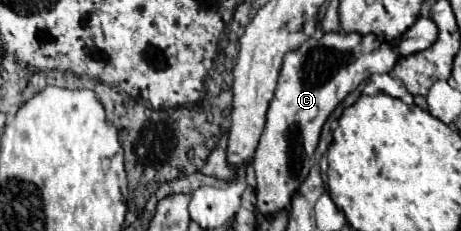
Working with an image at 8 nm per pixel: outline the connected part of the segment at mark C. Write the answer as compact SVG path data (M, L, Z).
M419 17L397 41L397 47L379 41L375 35L329 31L321 39L307 39L295 51L283 57L275 99L267 111L267 125L253 157L257 175L257 215L273 215L289 207L291 195L305 181L313 165L313 151L319 133L331 111L371 73L389 73L399 57L415 55L431 47L437 39L437 27L431 19Z

